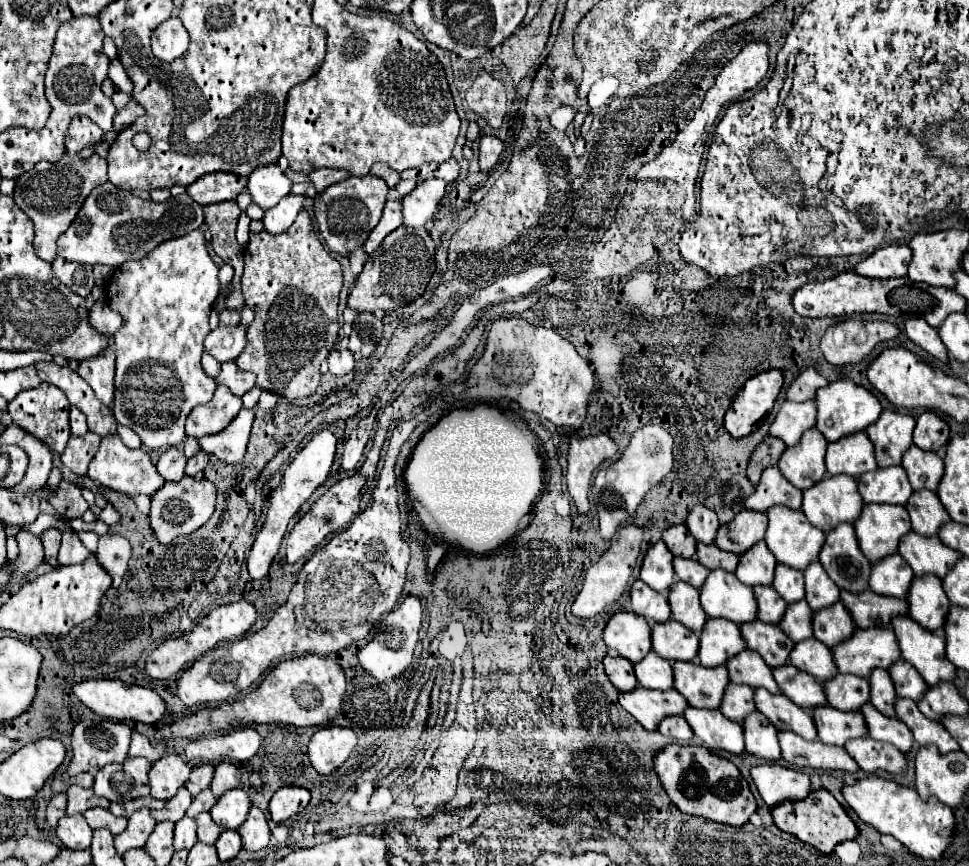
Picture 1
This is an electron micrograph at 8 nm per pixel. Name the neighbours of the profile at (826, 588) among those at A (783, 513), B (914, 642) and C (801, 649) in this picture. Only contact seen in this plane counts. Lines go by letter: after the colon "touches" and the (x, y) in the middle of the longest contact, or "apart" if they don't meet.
A: touches (809, 565)
B: apart
C: apart

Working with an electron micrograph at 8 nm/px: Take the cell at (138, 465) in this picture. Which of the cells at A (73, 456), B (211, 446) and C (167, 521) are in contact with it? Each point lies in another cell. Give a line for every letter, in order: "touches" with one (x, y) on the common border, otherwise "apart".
A: touches (93, 457)
B: apart
C: touches (158, 488)

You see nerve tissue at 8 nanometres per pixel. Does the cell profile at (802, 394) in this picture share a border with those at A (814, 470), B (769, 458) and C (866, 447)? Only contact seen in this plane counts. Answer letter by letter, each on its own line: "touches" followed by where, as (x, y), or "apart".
A: apart
B: apart
C: apart

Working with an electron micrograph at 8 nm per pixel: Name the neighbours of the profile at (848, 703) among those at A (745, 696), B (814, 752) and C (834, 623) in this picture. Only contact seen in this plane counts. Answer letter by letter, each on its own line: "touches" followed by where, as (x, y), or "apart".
A: apart
B: apart
C: apart

